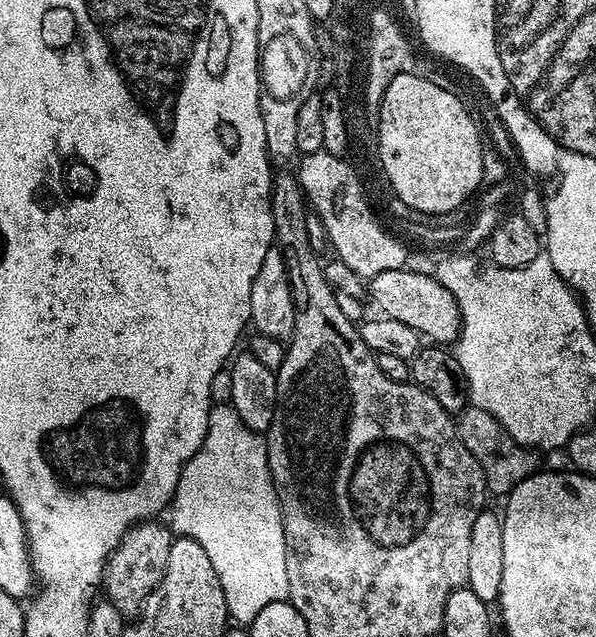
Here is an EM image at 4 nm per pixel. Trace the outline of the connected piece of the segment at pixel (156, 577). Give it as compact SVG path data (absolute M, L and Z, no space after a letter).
M147 520L131 526L122 538L122 543L106 559L104 571L105 597L122 613L123 619L134 620L142 613L142 606L148 596L164 580L168 568L168 552L175 535L171 527L162 520Z

